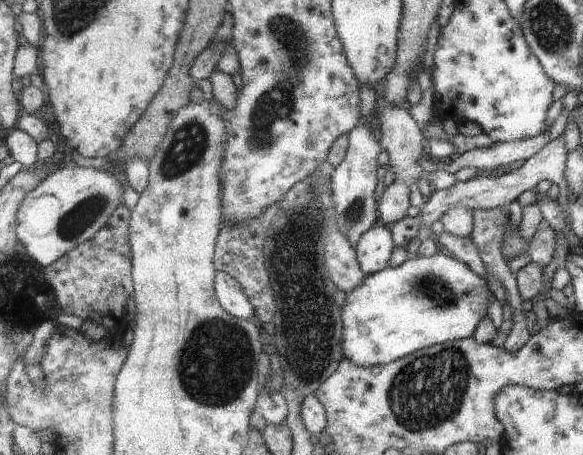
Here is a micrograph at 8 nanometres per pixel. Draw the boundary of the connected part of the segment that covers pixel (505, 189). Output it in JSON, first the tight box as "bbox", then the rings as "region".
{"bbox":[390,136,567,248],"region":[[[563,136],[549,141],[537,154],[524,160],[522,166],[514,171],[507,170],[505,173],[480,176],[468,181],[459,181],[449,190],[433,190],[431,196],[420,207],[420,213],[414,217],[405,217],[397,224],[390,227],[396,246],[407,248],[425,227],[430,227],[448,211],[451,207],[462,206],[477,210],[491,210],[495,207],[507,207],[511,202],[526,190],[533,190],[540,180],[549,180],[557,186],[563,184],[564,166],[567,152],[564,148]]]}

